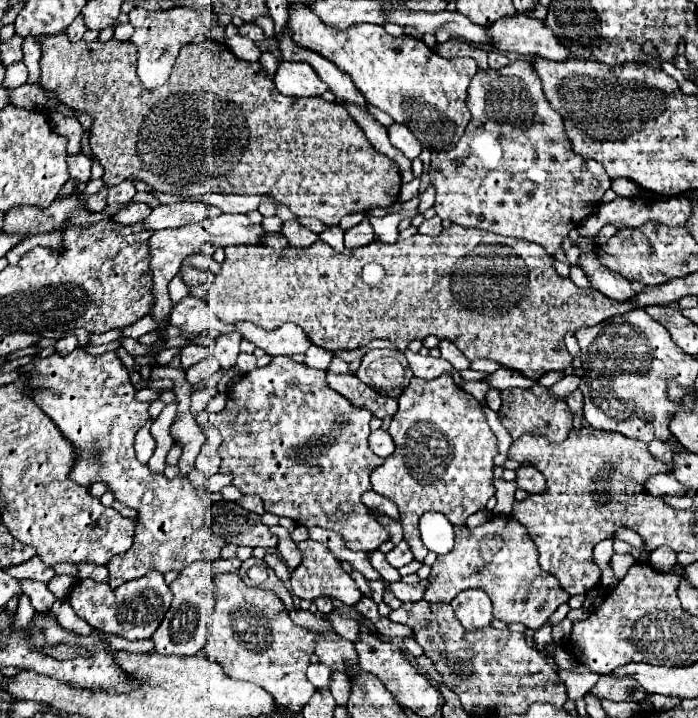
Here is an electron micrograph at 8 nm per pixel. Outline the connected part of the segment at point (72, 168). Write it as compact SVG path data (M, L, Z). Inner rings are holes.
M69 155L67 165L69 165L69 175L77 183L87 183L91 179L91 161L85 155Z

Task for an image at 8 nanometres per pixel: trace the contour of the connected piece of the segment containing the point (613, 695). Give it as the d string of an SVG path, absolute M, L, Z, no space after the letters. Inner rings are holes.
M603 675L595 683L595 687L589 691L597 699L607 699L607 701L641 701L645 697L643 687L635 683L635 679L617 679L615 675Z

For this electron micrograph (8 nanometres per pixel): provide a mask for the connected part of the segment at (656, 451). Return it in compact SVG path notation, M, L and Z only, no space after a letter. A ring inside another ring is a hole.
M651 441L649 443L649 451L653 457L665 461L669 467L673 467L673 457L671 457L671 445L669 443L661 443L661 441Z

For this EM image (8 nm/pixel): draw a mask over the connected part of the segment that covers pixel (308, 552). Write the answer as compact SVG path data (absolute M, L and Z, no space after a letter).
M301 541L297 545L303 553L303 561L301 565L291 573L291 591L295 597L299 599L315 599L315 597L331 597L331 599L339 599L343 605L349 605L353 607L363 595L361 591L357 589L355 581L351 579L351 575L347 575L343 569L341 569L341 563L333 557L333 553L327 549L327 545L323 543L317 543L317 541Z

